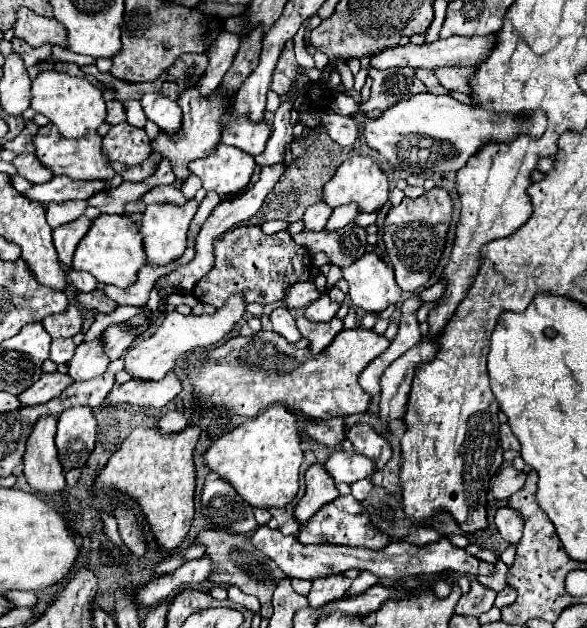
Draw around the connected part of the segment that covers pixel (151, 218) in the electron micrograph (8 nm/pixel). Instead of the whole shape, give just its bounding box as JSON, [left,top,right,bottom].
[141,197,199,265]

